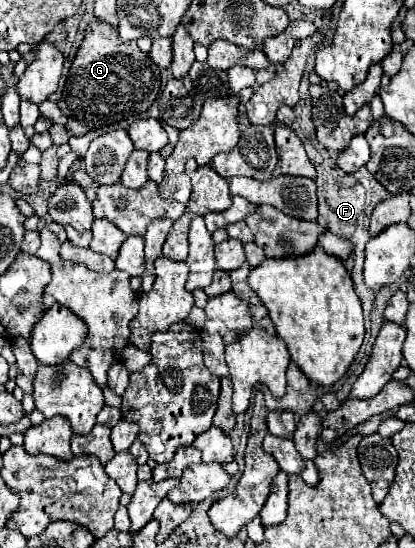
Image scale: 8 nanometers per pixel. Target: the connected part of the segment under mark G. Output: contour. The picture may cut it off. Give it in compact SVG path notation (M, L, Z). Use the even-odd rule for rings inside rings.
M93 21L89 23L85 41L69 69L69 77L57 105L69 119L67 131L71 135L85 135L93 129L109 127L145 113L157 99L159 87L161 69L153 65L151 57L143 53L135 41L123 43L109 23Z

